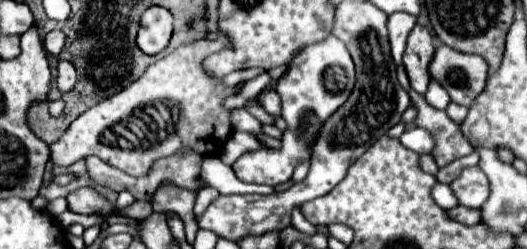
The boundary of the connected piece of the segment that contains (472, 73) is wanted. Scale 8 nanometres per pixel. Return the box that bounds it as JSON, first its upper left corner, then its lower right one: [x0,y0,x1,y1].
[428,45,486,107]

